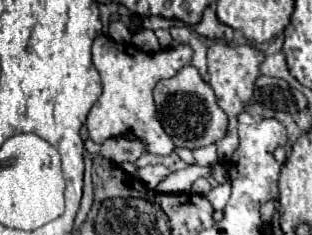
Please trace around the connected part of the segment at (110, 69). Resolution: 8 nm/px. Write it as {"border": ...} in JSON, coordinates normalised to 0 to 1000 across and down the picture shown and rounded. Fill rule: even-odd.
{"border":[[[317,153],[298,179],[298,272],[324,315],[330,349],[330,400],[298,443],[285,494],[279,494],[279,562],[285,587],[311,613],[330,613],[337,596],[362,579],[388,579],[413,553],[426,553],[426,579],[465,613],[465,647],[503,655],[503,664],[542,664],[561,647],[561,604],[510,511],[497,502],[497,426],[490,426],[490,366],[516,332],[561,323],[587,281],[599,281],[619,247],[619,204],[587,179],[561,179],[548,204],[522,204],[510,221],[471,230],[446,204],[426,204],[420,187],[381,187],[356,170],[349,153]]]}

